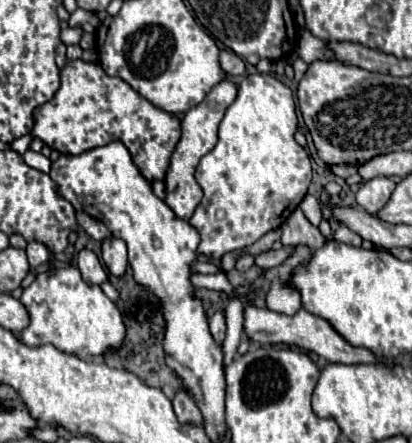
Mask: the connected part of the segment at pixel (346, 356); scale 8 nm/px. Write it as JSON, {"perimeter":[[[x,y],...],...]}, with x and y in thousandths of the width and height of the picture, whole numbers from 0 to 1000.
{"perimeter":[[[602,688],[592,698],[592,752],[602,765],[621,770],[621,774],[655,774],[655,779],[675,779],[675,774],[694,774],[694,779],[723,779],[743,792],[767,797],[772,806],[782,806],[803,819],[833,822],[900,822],[908,819],[908,801],[888,788],[869,788],[845,779],[811,743],[796,725],[752,711],[743,698],[728,698],[718,711],[684,711],[670,702],[655,702],[646,693],[621,693],[621,688]]]}

